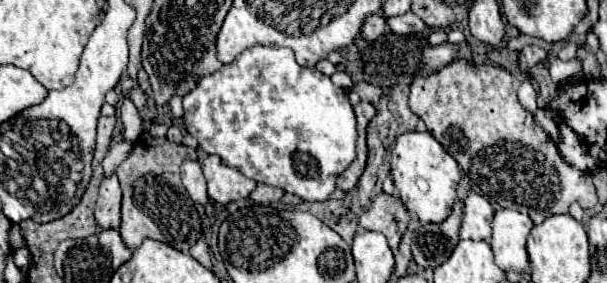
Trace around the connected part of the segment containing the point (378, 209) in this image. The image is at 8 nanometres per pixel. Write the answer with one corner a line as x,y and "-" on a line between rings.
381,193
375,197
373,205
359,217
359,223
363,229
383,233
389,241
389,247
397,251
399,241
409,225
409,213
403,207
401,199

